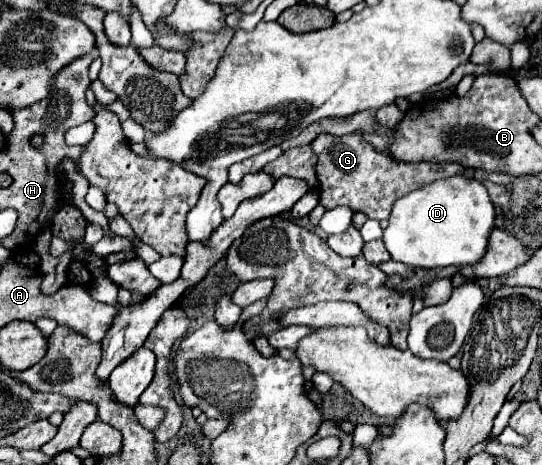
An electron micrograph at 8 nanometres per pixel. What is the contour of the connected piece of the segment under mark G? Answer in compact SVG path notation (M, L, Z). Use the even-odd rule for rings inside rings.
M320 133L312 141L312 151L318 155L316 177L318 177L318 199L326 209L346 205L352 211L366 213L370 219L388 219L392 205L402 195L432 183L436 179L460 175L464 171L458 163L402 163L390 155L378 155L376 149L358 133L336 137Z

